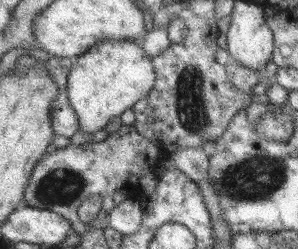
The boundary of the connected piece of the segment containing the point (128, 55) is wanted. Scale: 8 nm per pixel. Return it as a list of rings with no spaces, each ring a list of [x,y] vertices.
[[[102,40],[88,52],[74,58],[68,76],[69,105],[79,119],[86,136],[105,129],[114,117],[134,107],[155,86],[155,71],[149,54],[134,40]]]

